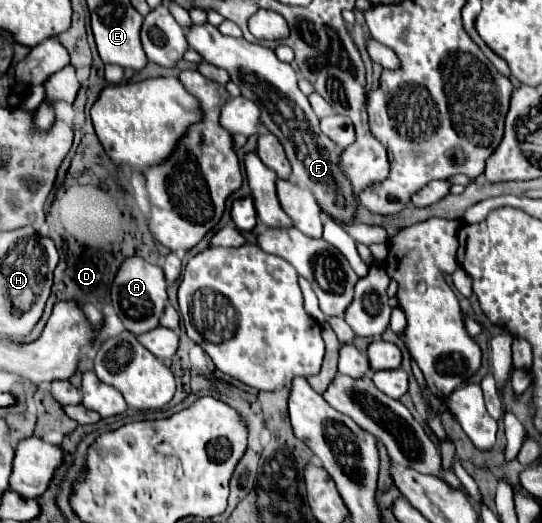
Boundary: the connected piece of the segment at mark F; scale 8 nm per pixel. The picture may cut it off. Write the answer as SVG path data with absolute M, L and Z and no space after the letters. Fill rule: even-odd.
M193 25L187 31L187 43L195 49L205 61L223 67L229 71L231 81L241 87L243 97L257 101L261 109L263 125L281 141L285 153L293 167L293 179L297 185L307 187L323 213L327 213L337 223L349 223L357 217L359 199L353 191L349 177L341 167L341 149L319 129L319 117L313 113L309 99L297 87L297 73L289 63L277 59L275 51L263 45L255 45L241 39L225 37L217 27ZM233 63L243 63L233 69Z

